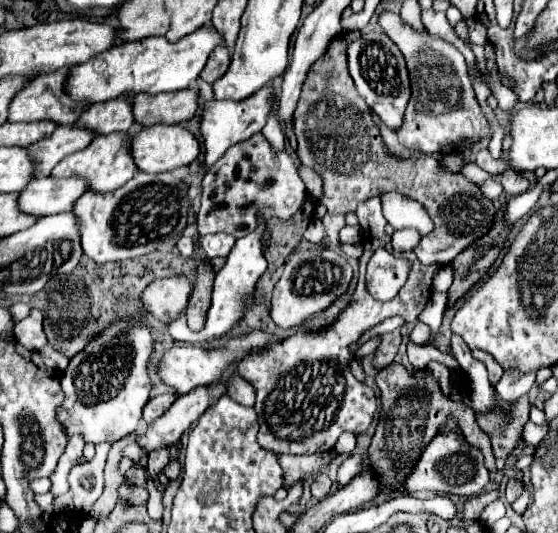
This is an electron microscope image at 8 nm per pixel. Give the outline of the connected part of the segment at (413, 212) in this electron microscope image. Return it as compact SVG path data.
M390 192L382 196L382 210L384 210L384 218L394 230L414 228L422 236L432 230L432 220L426 216L422 204L414 200L406 200L406 196L398 192Z

